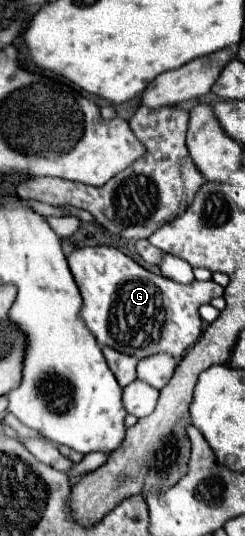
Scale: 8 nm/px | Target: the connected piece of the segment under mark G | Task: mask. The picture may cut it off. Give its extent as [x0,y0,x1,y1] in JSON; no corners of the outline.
[67,246,223,360]

